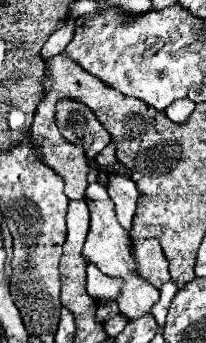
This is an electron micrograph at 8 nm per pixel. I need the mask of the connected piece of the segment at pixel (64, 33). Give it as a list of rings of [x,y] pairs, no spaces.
[[[68,18],[68,20],[64,22],[64,26],[58,28],[58,30],[48,38],[48,42],[44,44],[44,48],[42,48],[42,58],[48,60],[48,58],[52,58],[52,56],[56,56],[56,54],[62,54],[64,48],[68,46],[68,42],[72,40],[72,36],[74,36],[74,20]]]

